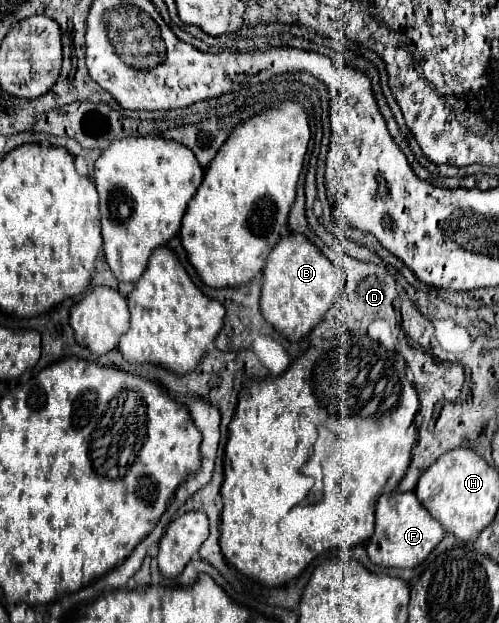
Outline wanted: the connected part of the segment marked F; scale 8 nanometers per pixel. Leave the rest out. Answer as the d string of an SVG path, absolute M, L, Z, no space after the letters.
M395 492L381 496L375 510L375 532L367 540L367 554L373 564L393 568L415 568L443 540L443 526L423 508L415 492Z

